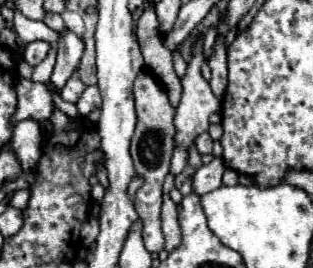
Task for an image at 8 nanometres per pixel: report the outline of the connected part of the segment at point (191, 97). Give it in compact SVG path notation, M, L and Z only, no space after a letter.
M200 35L200 37L194 41L194 45L192 45L192 61L188 63L186 75L182 77L182 87L184 87L184 91L182 91L182 99L180 99L180 105L178 105L178 109L176 109L176 117L174 117L174 129L176 129L176 133L174 133L174 153L172 153L172 161L170 161L170 173L172 173L174 177L180 175L182 169L186 167L186 163L188 163L188 149L190 149L190 145L194 143L194 139L196 139L200 133L208 131L208 117L210 117L212 113L220 111L220 99L212 93L208 81L206 81L206 79L202 77L202 73L200 73L200 67L202 67L204 61L206 61L206 59L204 59L204 47L202 47L202 43L204 43L204 37Z

